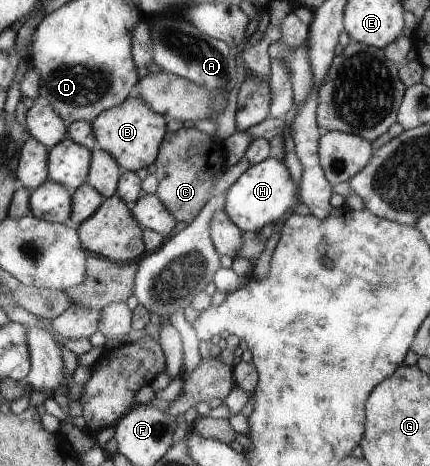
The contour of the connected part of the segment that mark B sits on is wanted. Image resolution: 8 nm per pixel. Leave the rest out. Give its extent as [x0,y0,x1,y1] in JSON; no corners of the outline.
[91,97,167,172]

